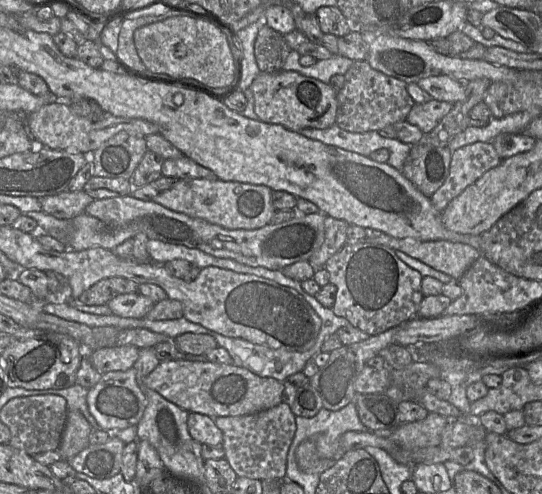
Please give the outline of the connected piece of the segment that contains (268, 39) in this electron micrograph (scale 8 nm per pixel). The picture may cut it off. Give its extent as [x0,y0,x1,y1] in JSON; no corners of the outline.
[254,25,291,73]

